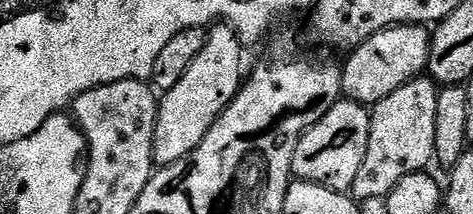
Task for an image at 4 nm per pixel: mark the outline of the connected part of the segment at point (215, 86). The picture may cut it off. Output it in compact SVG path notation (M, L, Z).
M225 22L216 23L208 31L201 54L197 54L189 70L185 70L181 82L177 82L173 90L162 93L159 100L157 126L153 138L156 165L176 164L181 158L197 150L197 146L201 146L213 122L217 122L219 115L233 102L233 98L245 83L243 52L245 52L244 44Z

